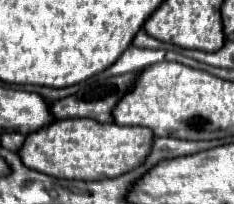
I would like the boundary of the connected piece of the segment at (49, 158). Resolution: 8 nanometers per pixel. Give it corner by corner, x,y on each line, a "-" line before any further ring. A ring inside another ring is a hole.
55,119
55,125
47,125
43,133
31,133
31,137
25,137
23,147
19,149
19,157
23,165
57,179
95,181
105,177
117,177
141,165
149,155
151,141
153,141
153,133
147,127
119,127
115,123
99,123
91,119

